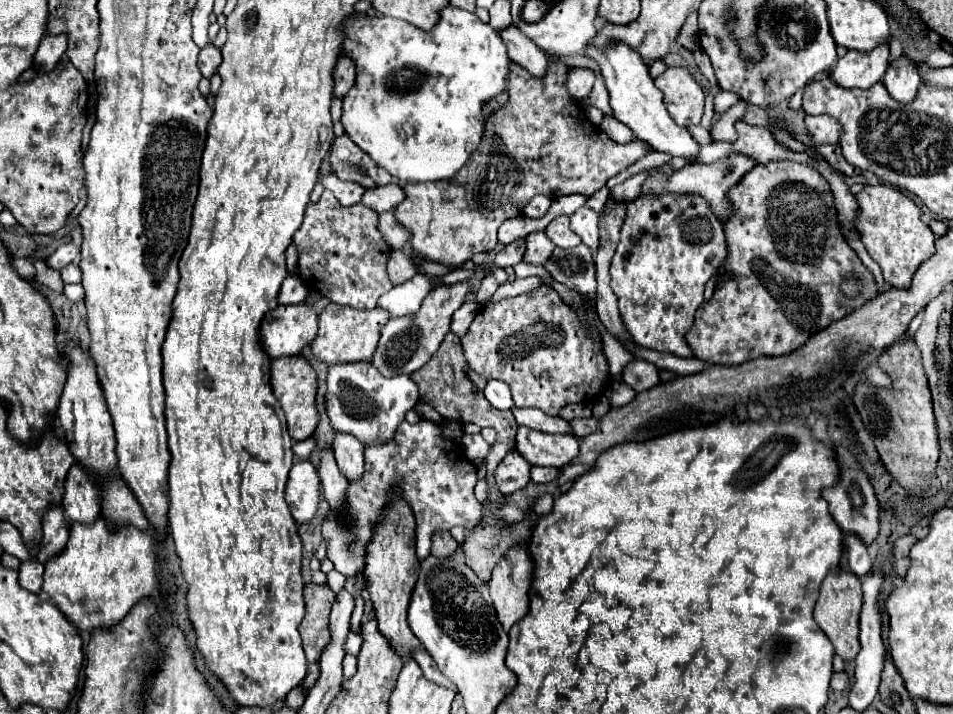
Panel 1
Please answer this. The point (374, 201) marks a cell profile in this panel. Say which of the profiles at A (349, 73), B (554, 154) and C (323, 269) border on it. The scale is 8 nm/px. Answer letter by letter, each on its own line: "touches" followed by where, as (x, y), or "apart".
A: apart
B: touches (401, 201)
C: touches (369, 208)

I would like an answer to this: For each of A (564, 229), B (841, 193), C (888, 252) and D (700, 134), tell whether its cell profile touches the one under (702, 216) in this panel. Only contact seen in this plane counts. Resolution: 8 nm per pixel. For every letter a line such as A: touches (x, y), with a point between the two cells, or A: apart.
A: apart
B: apart
C: apart
D: apart

